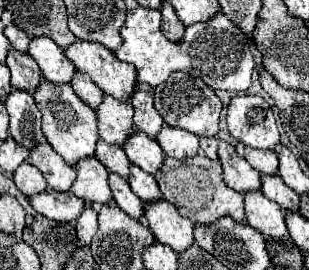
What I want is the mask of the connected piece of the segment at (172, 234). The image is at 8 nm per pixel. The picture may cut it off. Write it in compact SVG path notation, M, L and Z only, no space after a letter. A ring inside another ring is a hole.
M170 202L146 204L146 220L156 242L170 246L176 254L194 244L194 222L180 216Z

